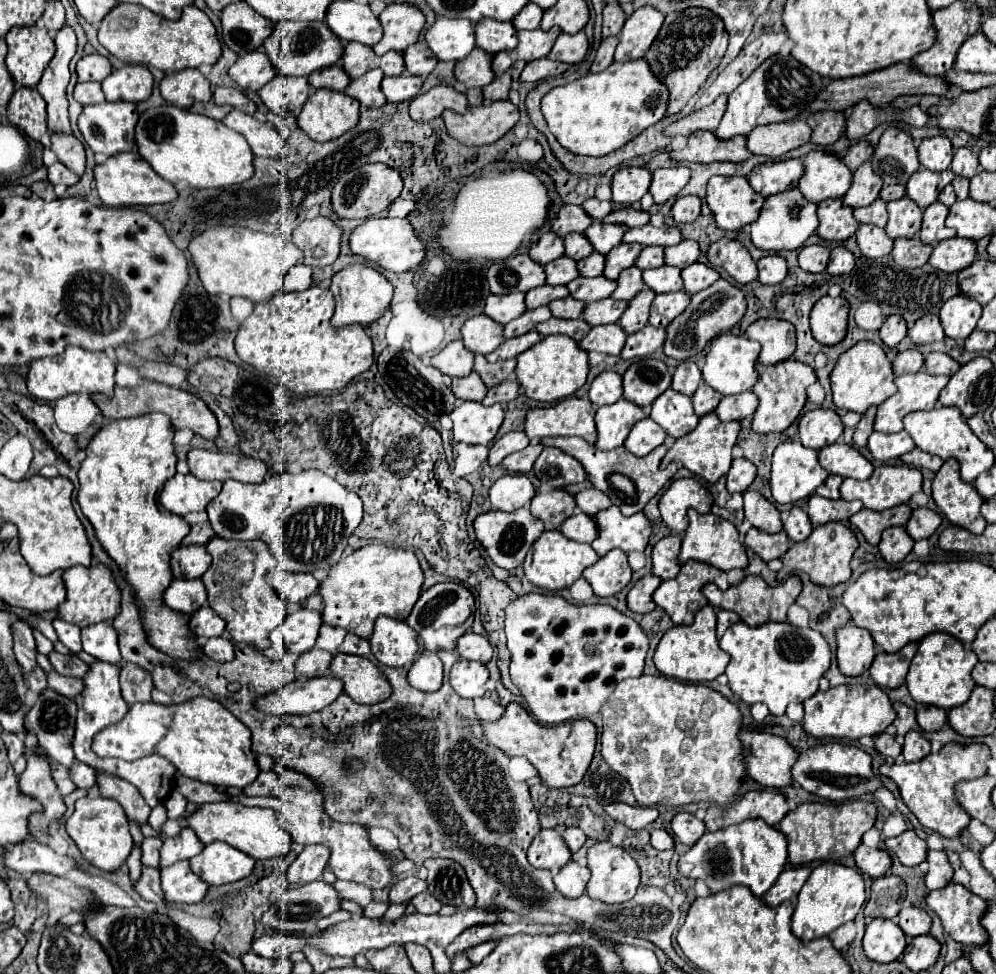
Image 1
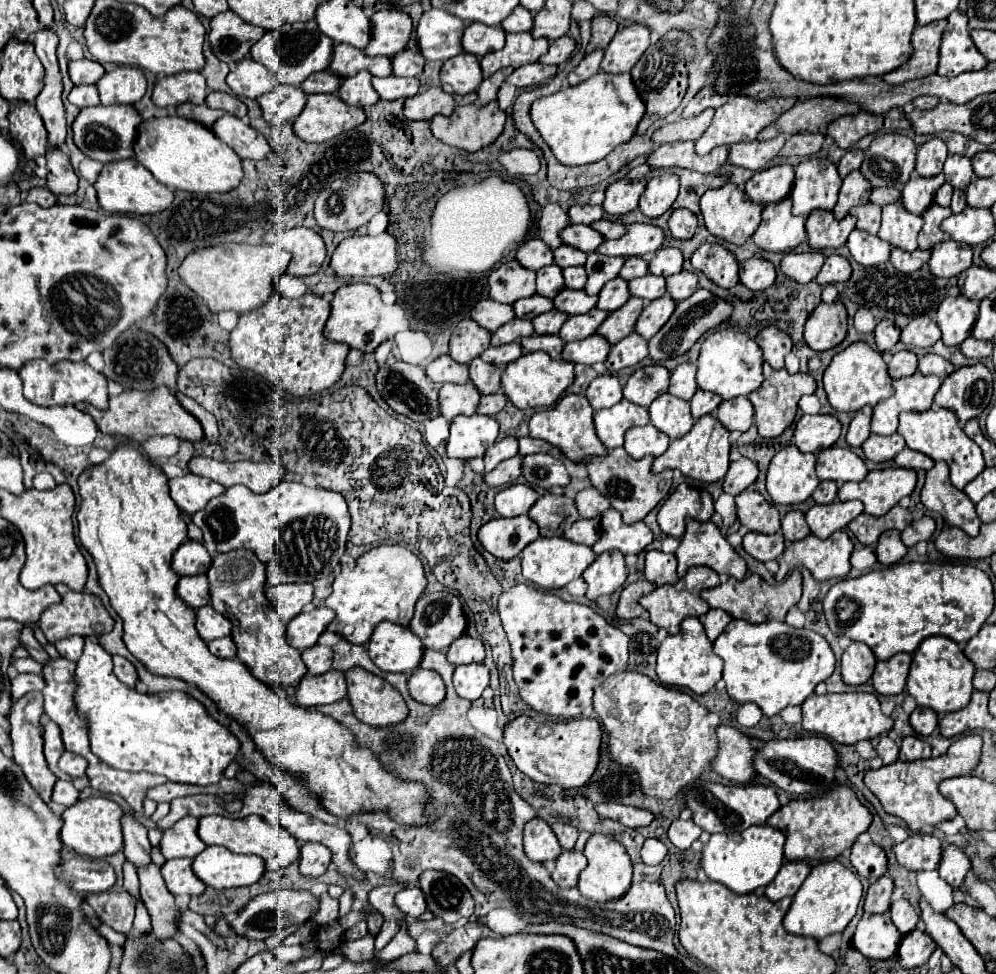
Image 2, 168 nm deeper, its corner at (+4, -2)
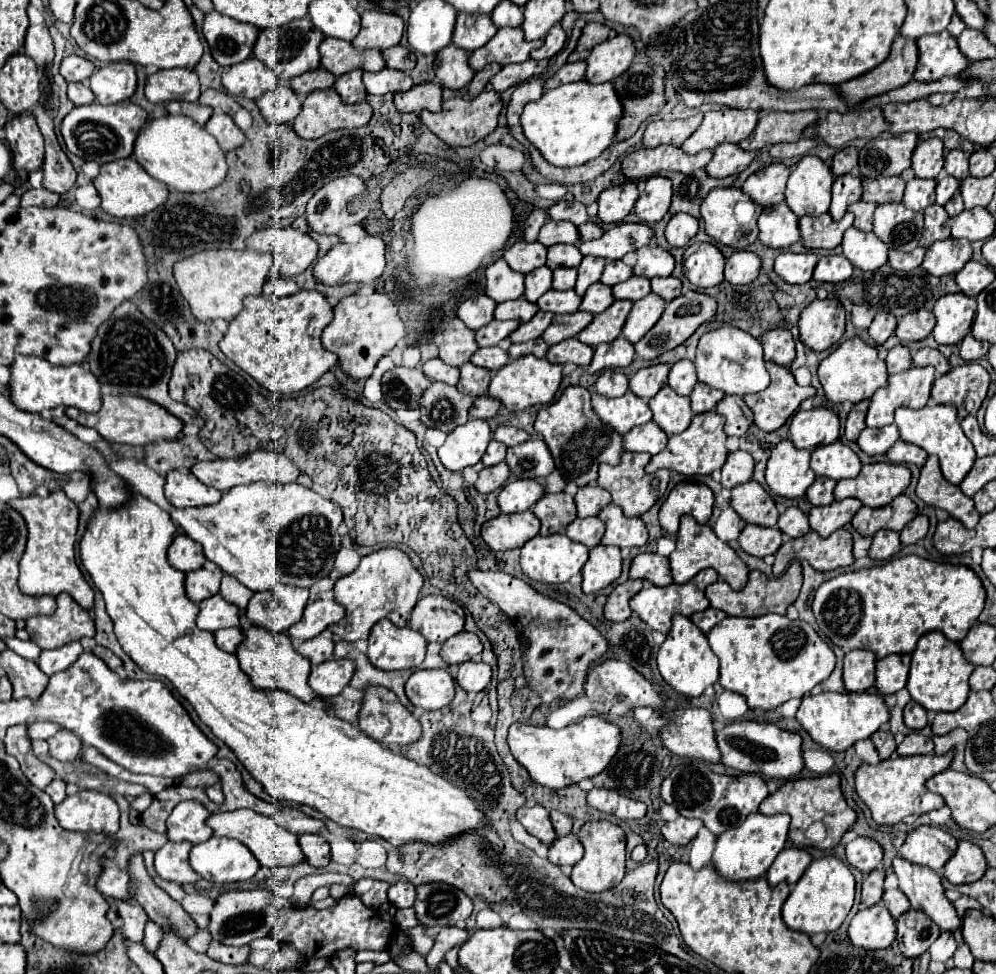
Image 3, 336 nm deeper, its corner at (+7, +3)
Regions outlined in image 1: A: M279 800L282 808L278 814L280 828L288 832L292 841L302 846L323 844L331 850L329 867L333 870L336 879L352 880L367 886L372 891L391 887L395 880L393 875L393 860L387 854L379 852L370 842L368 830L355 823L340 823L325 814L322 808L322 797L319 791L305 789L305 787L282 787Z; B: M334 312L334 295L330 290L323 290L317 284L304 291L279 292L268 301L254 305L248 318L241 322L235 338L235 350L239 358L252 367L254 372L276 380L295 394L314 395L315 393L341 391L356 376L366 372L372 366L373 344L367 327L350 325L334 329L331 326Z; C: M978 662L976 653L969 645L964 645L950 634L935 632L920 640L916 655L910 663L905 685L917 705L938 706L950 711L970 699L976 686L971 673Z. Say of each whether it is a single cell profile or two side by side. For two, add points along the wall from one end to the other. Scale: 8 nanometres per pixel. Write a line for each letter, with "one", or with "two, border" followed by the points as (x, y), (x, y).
A: one
B: one
C: one

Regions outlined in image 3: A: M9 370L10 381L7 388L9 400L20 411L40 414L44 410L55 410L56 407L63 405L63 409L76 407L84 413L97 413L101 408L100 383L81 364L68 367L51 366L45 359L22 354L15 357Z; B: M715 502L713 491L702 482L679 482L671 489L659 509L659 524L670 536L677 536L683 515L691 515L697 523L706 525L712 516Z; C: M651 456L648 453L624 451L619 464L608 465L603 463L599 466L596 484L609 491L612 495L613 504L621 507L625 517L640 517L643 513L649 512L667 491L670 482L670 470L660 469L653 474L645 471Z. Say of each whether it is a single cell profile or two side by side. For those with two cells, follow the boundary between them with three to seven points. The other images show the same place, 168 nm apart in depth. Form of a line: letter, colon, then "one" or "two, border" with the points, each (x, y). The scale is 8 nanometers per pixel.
A: one
B: one
C: one

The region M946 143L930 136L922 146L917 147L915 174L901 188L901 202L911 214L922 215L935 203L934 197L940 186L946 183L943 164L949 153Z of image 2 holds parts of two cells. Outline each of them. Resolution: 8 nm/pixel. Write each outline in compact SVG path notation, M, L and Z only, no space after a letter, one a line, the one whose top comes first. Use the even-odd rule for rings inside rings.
M930 136L922 146L917 147L915 174L932 177L943 173L943 164L949 156L946 146L942 139Z
M943 173L932 177L922 177L917 174L901 188L901 202L911 214L922 215L935 203L934 197L940 186L946 183Z

